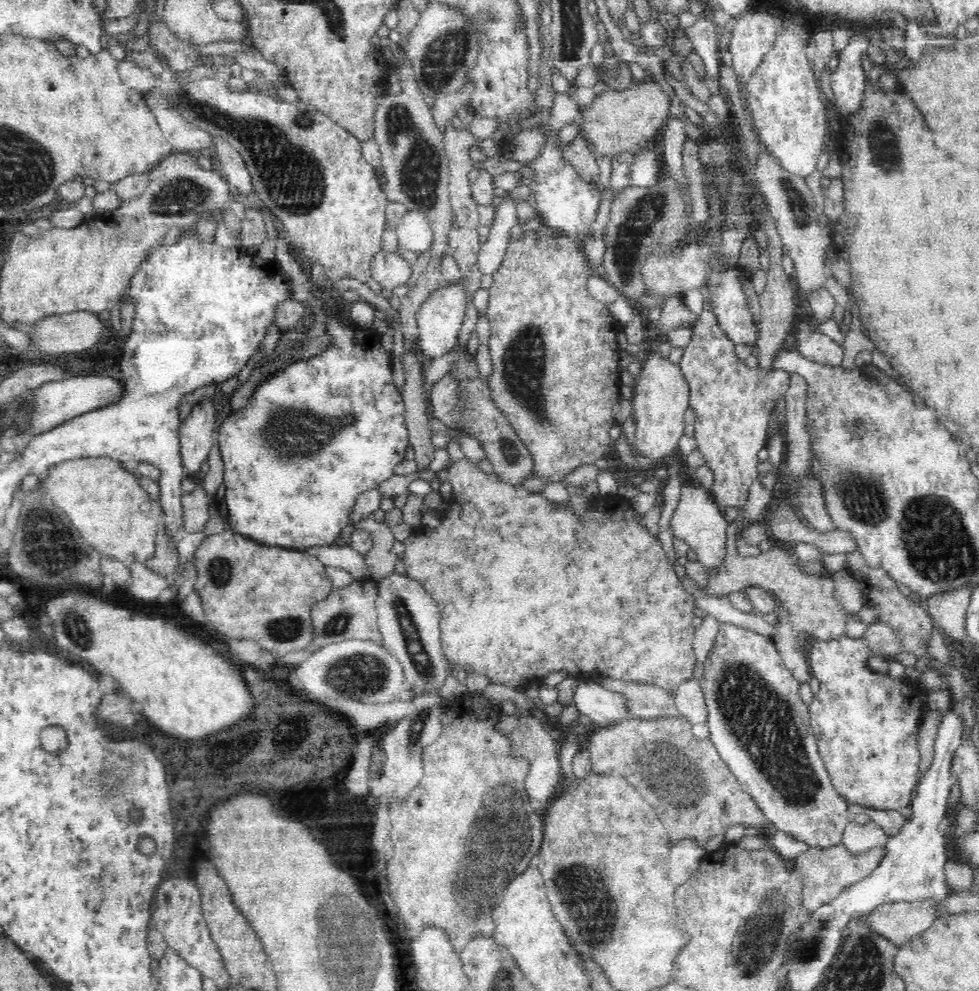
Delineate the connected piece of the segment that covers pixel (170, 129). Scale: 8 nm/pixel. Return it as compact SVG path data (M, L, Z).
M162 86L152 88L145 95L146 104L154 111L162 134L169 140L175 152L202 150L214 146L214 136L186 122L173 108L167 107L163 99Z

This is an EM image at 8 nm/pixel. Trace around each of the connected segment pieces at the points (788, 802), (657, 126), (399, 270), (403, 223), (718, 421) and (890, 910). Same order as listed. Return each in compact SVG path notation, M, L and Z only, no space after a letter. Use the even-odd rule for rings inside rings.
M721 622L700 685L709 716L709 739L766 818L777 829L810 847L830 848L842 843L844 828L851 821L849 804L833 787L825 762L818 752L809 707L799 694L801 684L786 668L772 638L734 623Z
M642 78L623 89L605 89L597 95L592 104L582 107L582 119L578 136L587 140L594 154L603 154L612 158L614 153L628 151L634 154L640 147L645 147L661 130L669 117L672 98L655 80Z
M380 250L370 263L371 278L390 294L394 288L400 288L408 282L412 267L397 252Z
M407 211L396 227L398 246L414 254L424 254L433 244L433 230L426 216L418 211Z
M709 294L704 297L702 314L698 316L696 324L691 328L692 338L685 346L684 354L679 362L683 381L689 388L689 406L696 413L695 439L698 442L698 450L706 459L705 465L712 471L714 480L709 488L711 499L722 510L725 508L738 508L744 506L747 501L750 487L757 479L758 452L765 448L767 434L766 427L771 408L780 402L789 387L790 373L774 368L759 371L750 368L746 362L734 354L734 343L720 328L716 314L713 312L713 302Z
M918 900L880 904L863 921L872 932L898 947L932 924L938 903L938 900Z

